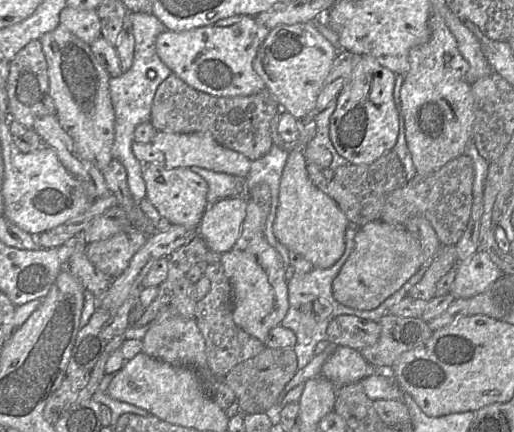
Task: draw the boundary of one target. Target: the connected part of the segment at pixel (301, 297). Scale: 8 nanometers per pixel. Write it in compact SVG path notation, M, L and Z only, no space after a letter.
M351 225L347 228L345 251L341 258L330 268L313 268L308 273L298 274L293 272L289 275L287 280L289 309L280 325L291 329L296 335L296 344L293 347L293 350L297 355L298 370L304 368L313 359L315 356L316 345L320 341L328 340L326 331L328 324L332 319L339 315L353 315L369 321L379 322L384 315L389 314L389 309L393 305L399 303L402 299L408 296L409 291L422 279L427 268L430 266L430 264L425 261L423 266L421 266L421 268L408 279L397 292L373 310L357 310L340 304L333 297L332 283L354 249L354 237L358 229L359 227L356 225Z

